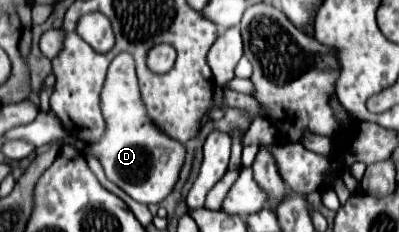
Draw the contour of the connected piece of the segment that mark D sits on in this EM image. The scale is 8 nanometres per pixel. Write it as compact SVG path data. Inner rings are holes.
M118 54L108 68L102 90L102 114L106 120L106 134L96 146L90 146L90 150L104 166L106 176L136 202L162 202L178 180L184 162L184 146L164 136L148 120L140 96L135 63L130 54Z

